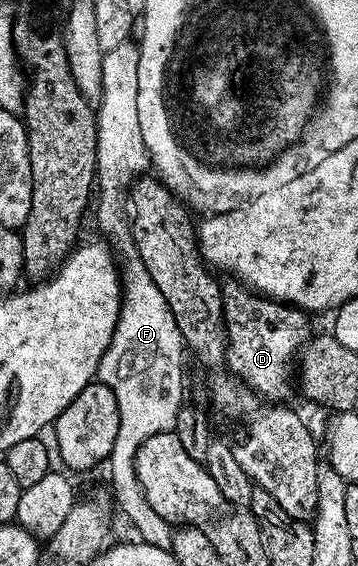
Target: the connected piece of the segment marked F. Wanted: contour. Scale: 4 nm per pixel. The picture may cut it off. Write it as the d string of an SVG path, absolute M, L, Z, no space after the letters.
M131 40L123 42L104 53L102 60L102 90L99 95L96 120L98 122L98 162L96 164L97 199L95 207L97 224L110 243L119 259L120 283L123 285L123 300L119 310L118 324L114 328L113 338L98 363L96 379L113 390L117 398L118 430L113 442L113 450L107 459L107 467L111 474L109 483L112 497L118 511L127 516L139 536L138 539L147 545L157 546L159 549L169 550L174 532L172 523L157 514L148 504L141 484L137 480L135 456L142 442L155 434L172 432L176 426L177 411L184 403L183 397L183 354L185 345L182 334L177 328L175 316L161 294L161 291L151 279L136 250L135 242L130 234L128 221L125 217L125 201L127 187L143 173L150 169L150 156L145 140L142 137L141 125L138 123L137 91L138 91L138 59L140 52L138 45Z

